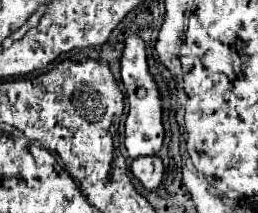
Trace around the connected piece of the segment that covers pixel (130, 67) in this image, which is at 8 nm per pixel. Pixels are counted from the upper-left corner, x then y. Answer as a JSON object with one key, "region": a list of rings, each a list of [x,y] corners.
{"region":[[[132,35],[126,39],[120,67],[122,67],[122,83],[126,87],[128,101],[130,101],[130,113],[126,117],[126,149],[132,159],[146,157],[146,155],[158,155],[158,151],[162,149],[162,141],[164,141],[162,99],[160,99],[160,89],[154,83],[154,77],[148,69],[144,41],[138,35]]]}

